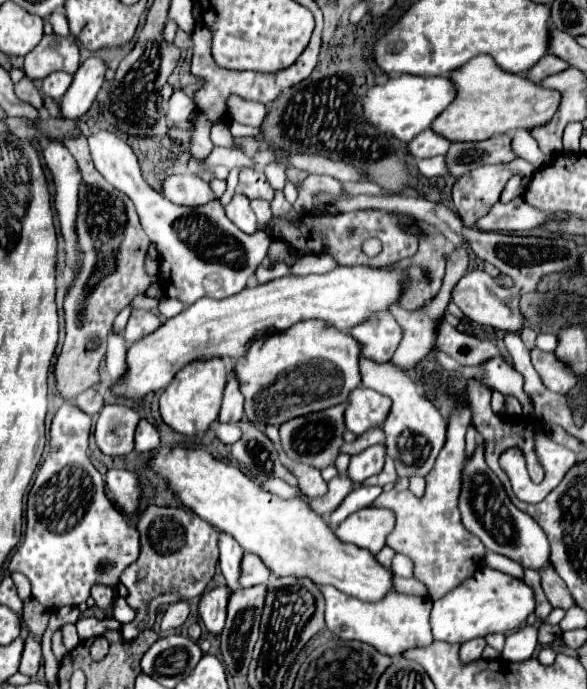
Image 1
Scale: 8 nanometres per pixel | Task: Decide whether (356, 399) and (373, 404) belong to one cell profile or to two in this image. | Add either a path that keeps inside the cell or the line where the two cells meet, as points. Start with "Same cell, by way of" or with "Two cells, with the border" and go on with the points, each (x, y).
Same cell, by way of (368, 393)

